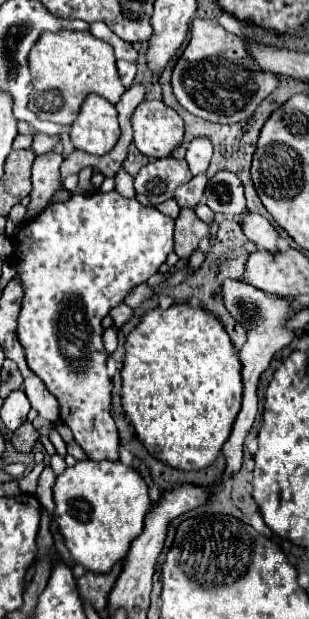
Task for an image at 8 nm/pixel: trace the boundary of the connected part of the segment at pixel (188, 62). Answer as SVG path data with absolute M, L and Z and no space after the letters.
M195 18L191 24L191 40L173 68L171 84L177 102L193 116L217 124L235 124L247 120L277 88L279 80L275 74L259 68L235 34L229 34L213 20Z

